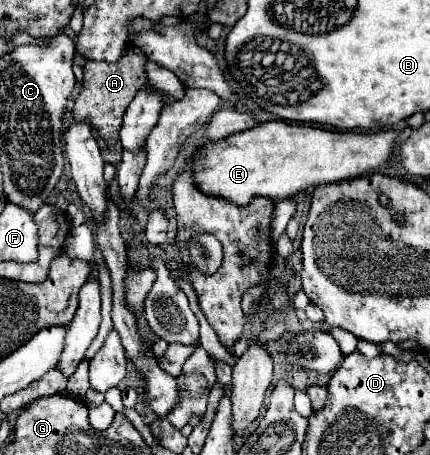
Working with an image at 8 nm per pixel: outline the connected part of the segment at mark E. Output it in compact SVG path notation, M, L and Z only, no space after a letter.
M266 121L256 125L254 129L240 131L234 135L228 135L220 141L206 141L196 145L194 151L194 185L200 191L206 191L210 197L222 197L234 205L248 205L252 197L270 197L270 199L286 199L294 197L300 191L306 191L308 187L324 185L324 183L336 183L342 179L360 177L366 171L374 171L386 157L390 155L396 141L396 131L382 131L372 135L362 133L336 133L336 131L324 131L318 127L308 125L292 125L286 121Z

